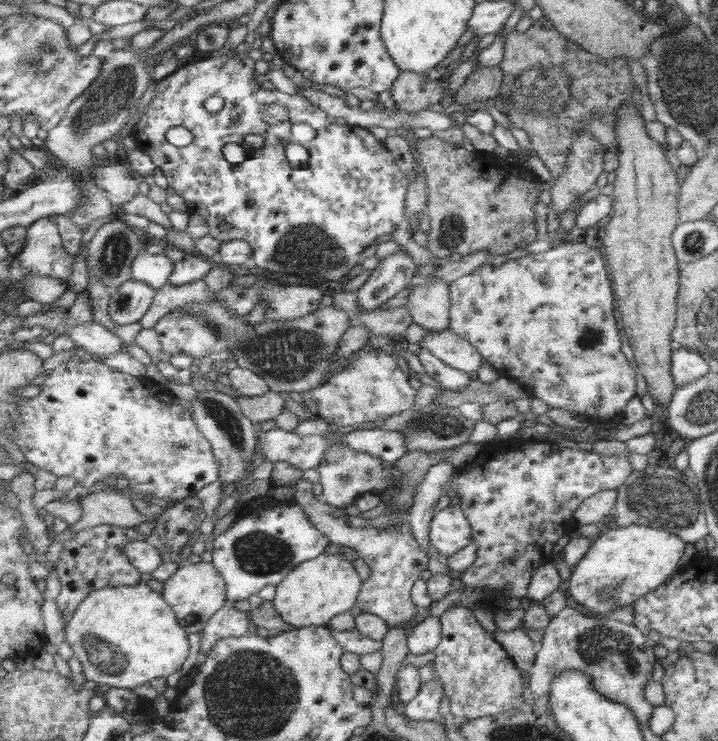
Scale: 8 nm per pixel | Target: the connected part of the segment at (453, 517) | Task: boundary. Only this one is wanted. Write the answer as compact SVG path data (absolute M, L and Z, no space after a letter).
M449 504L435 513L429 539L430 544L438 550L438 553L450 558L473 542L471 526L467 519L467 514L459 504Z

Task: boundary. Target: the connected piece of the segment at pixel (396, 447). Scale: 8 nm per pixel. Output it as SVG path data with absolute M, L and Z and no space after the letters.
M355 429L341 435L341 442L357 452L367 452L379 458L385 466L393 466L403 454L407 453L403 432L385 432L375 429Z

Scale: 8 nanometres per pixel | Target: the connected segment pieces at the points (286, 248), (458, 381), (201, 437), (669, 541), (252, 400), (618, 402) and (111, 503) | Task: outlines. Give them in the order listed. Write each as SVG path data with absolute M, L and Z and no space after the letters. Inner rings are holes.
M241 44L237 48L231 48L226 54L221 54L221 56L207 56L207 58L194 58L191 62L182 66L173 75L167 76L164 80L157 82L154 90L154 97L149 103L148 110L133 129L130 131L135 144L138 148L141 148L143 152L147 152L153 162L160 168L164 176L167 178L169 189L175 192L178 196L181 196L189 211L193 214L199 214L203 219L206 220L208 224L208 234L213 238L220 240L221 242L231 241L241 239L247 241L251 247L253 247L253 257L251 266L254 268L264 268L265 270L271 270L273 272L282 272L283 274L293 274L296 276L310 276L313 280L326 281L330 280L333 282L334 286L341 285L345 280L347 274L361 263L361 256L364 256L365 249L372 245L373 242L377 241L379 236L385 234L393 234L393 231L397 227L404 225L406 218L406 210L408 208L408 191L410 190L409 180L405 175L405 172L395 164L393 159L393 154L387 150L385 144L375 140L375 136L368 132L367 129L357 126L341 126L341 124L335 124L329 120L328 113L322 110L317 104L311 103L303 95L293 95L285 94L285 92L279 92L279 90L265 90L262 84L262 78L258 77L255 73L255 64L257 62L249 56L249 50L251 46L249 44ZM221 97L224 101L223 108L216 114L211 114L205 110L205 102L207 98ZM275 105L283 106L288 113L288 120L284 122L279 122L278 124L270 124L264 120L264 113ZM297 122L305 122L305 124L311 124L315 130L317 130L317 138L313 140L313 144L305 146L309 152L309 159L306 166L300 168L293 168L285 156L285 146L290 142L295 142L293 140L293 134L291 134L291 128L293 124ZM183 127L187 131L191 132L193 135L193 140L186 146L179 147L171 142L167 142L167 132L171 128ZM249 135L261 136L264 139L264 145L260 148L251 148L249 156L243 162L239 164L231 164L225 160L223 156L223 146L225 144L231 144L231 142L236 142L240 146L245 146L245 138ZM221 224L229 226L226 230L221 230Z
M420 348L417 354L426 374L438 381L445 389L455 392L465 390L472 381L469 373L459 370L457 367L449 366L436 354L429 352L427 348Z
M74 355L48 371L40 387L36 397L21 399L21 417L15 423L15 443L26 461L39 469L70 476L86 488L107 476L125 476L134 492L148 493L170 504L195 497L199 490L219 479L221 463L191 411L180 406L167 388L161 388L150 378L119 372L96 357L84 362Z
M608 526L575 564L563 588L593 616L613 618L624 624L633 621L633 604L637 598L653 591L677 568L685 542L675 534L647 526Z
M269 391L263 396L256 397L239 394L237 402L241 405L243 413L251 418L257 426L265 420L277 418L279 414L283 414L283 408L285 408L283 396L275 391Z
M562 242L561 245L554 246L539 253L529 253L520 258L508 259L506 262L495 266L486 262L481 268L467 276L458 278L450 284L451 289L451 326L456 334L471 342L473 346L484 356L493 368L499 371L499 376L504 375L519 382L525 388L527 394L538 398L551 409L561 409L567 412L575 412L587 418L589 425L603 424L603 422L615 422L619 424L623 418L623 408L630 398L635 394L635 369L623 357L621 353L621 340L619 339L620 323L613 317L613 307L615 298L611 288L611 279L606 271L606 261L600 250L581 244L581 242Z
M103 490L90 493L79 498L79 501L83 506L84 516L77 524L68 526L75 534L100 525L121 526L132 531L135 525L157 517L141 515L135 510L133 499L117 491Z

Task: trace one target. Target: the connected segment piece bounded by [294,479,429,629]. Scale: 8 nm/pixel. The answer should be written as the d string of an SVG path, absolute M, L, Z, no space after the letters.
M301 479L296 485L296 493L294 495L295 500L299 501L303 505L303 509L307 511L309 519L313 521L314 526L324 532L330 539L331 543L341 544L353 548L369 566L370 576L364 581L361 588L359 599L356 606L359 607L361 613L372 613L386 620L387 626L390 629L397 628L405 622L416 621L422 610L412 600L412 591L417 583L417 580L421 578L421 572L427 570L427 564L429 564L428 554L420 547L418 541L413 535L412 527L409 523L401 523L396 528L353 528L349 526L347 522L347 516L343 509L334 507L333 505L323 502L323 499L315 499L313 494L313 484L307 480Z

